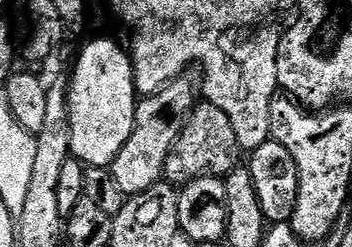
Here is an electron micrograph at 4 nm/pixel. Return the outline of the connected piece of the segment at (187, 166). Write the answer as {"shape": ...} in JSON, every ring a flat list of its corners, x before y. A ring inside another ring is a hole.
{"shape":[[203,100,191,111,185,128,173,144,165,160,163,178,176,188,185,187,198,178,223,178,240,165,239,157,241,151,237,144,237,132,233,132,229,116,221,112,217,104]]}

